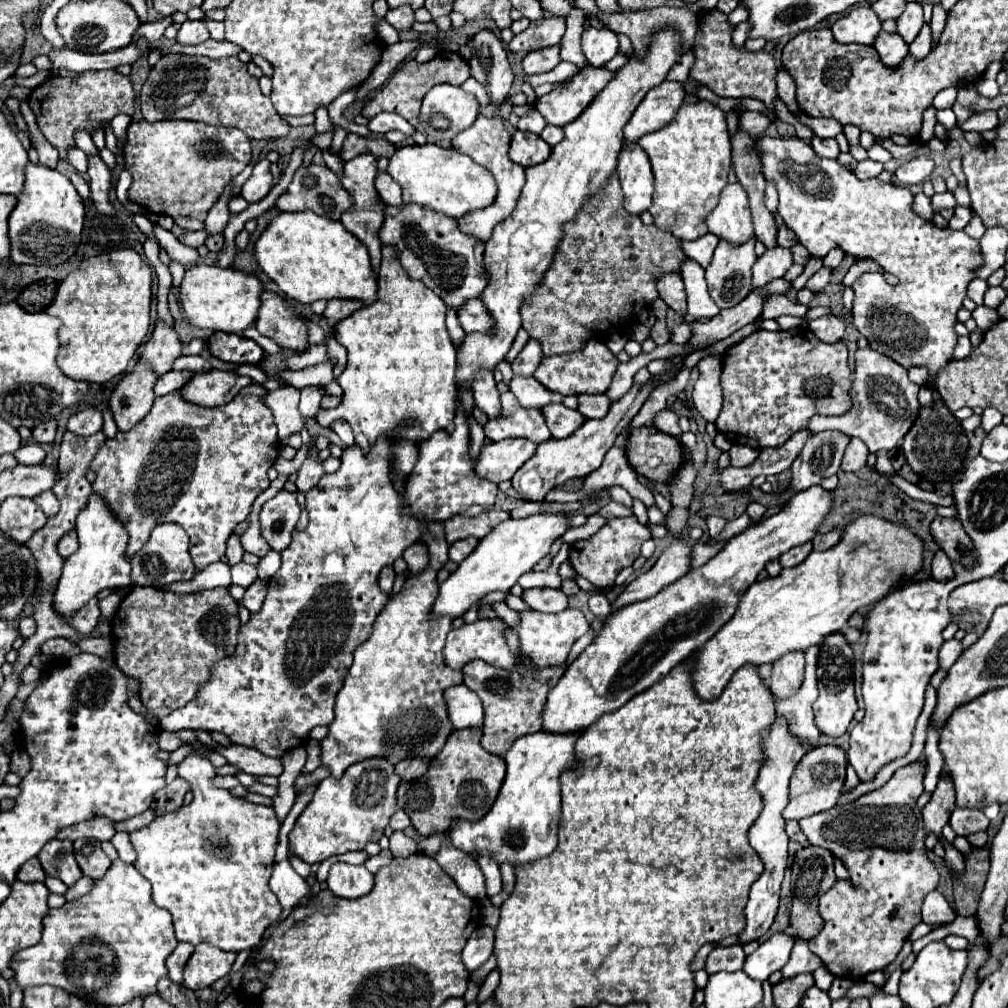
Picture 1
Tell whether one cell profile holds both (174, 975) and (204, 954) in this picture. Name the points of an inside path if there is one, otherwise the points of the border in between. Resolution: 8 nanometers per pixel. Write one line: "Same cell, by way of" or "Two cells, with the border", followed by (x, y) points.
Two cells, with the border (183, 984), (183, 971), (185, 970), (185, 965), (187, 964), (187, 961), (191, 958), (191, 955), (193, 954), (194, 946)

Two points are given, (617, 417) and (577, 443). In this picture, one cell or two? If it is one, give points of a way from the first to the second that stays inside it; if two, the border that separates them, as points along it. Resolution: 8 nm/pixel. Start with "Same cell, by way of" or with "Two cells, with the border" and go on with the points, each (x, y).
Same cell, by way of (582, 449)

